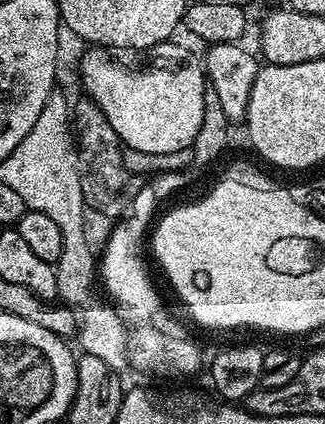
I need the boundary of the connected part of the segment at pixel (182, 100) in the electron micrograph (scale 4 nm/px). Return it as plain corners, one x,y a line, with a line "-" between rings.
174,42
158,43
152,48
147,71
129,71
118,63
109,63
94,49
87,50
82,56
81,86
86,86
85,94
103,111
108,125
129,150
174,153
193,148
200,133
208,90
204,63
188,48

